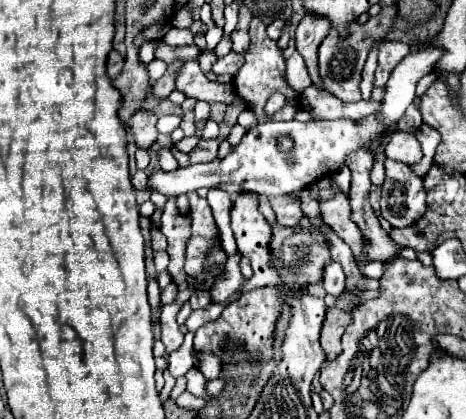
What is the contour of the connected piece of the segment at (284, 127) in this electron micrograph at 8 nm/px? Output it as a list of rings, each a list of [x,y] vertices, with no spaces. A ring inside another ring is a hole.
[[[416,41],[410,49],[410,53],[394,67],[390,73],[390,79],[384,85],[384,99],[380,103],[380,111],[366,115],[358,121],[354,119],[336,119],[336,121],[280,121],[280,123],[262,123],[254,129],[250,129],[242,141],[236,145],[236,149],[226,155],[224,159],[214,159],[210,163],[200,165],[188,165],[180,167],[176,171],[164,173],[156,171],[148,177],[148,189],[156,189],[166,197],[182,195],[188,191],[196,191],[200,187],[218,187],[218,185],[240,185],[246,191],[256,191],[266,197],[278,197],[292,191],[300,191],[310,187],[312,183],[320,181],[322,177],[332,177],[332,173],[346,163],[348,155],[358,149],[370,149],[370,145],[380,139],[392,125],[402,119],[408,105],[416,97],[416,85],[418,81],[434,71],[436,63],[444,55],[444,47],[432,45],[430,41]],[[290,137],[292,149],[280,149],[278,139]]]

